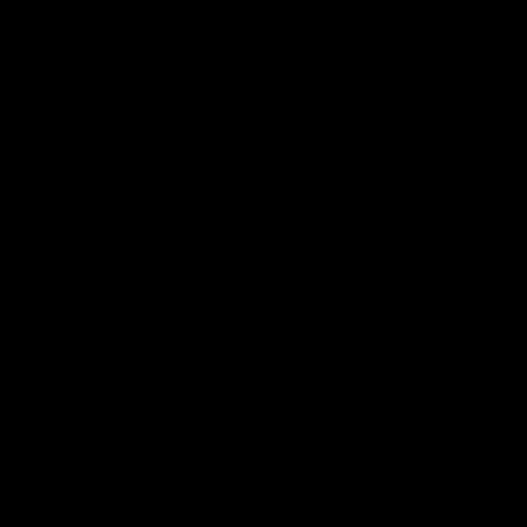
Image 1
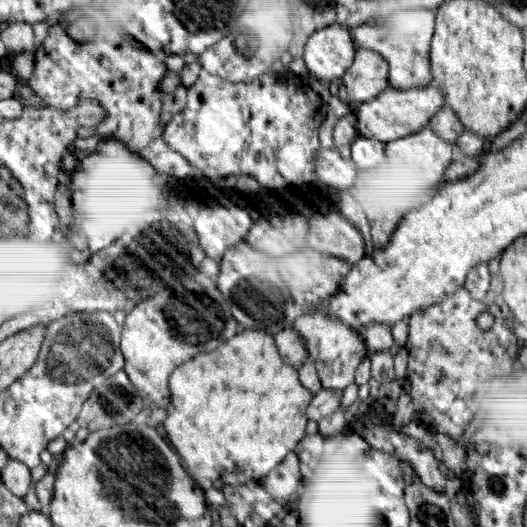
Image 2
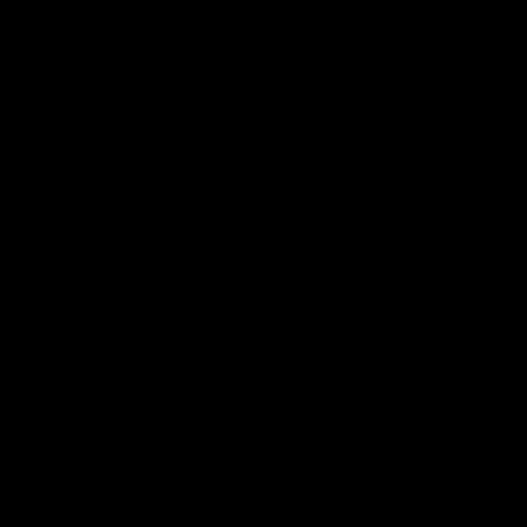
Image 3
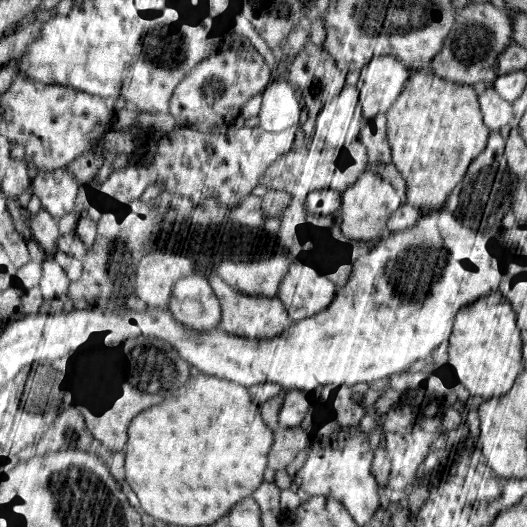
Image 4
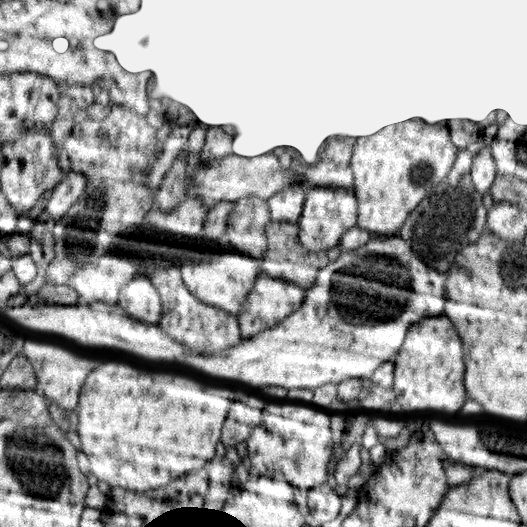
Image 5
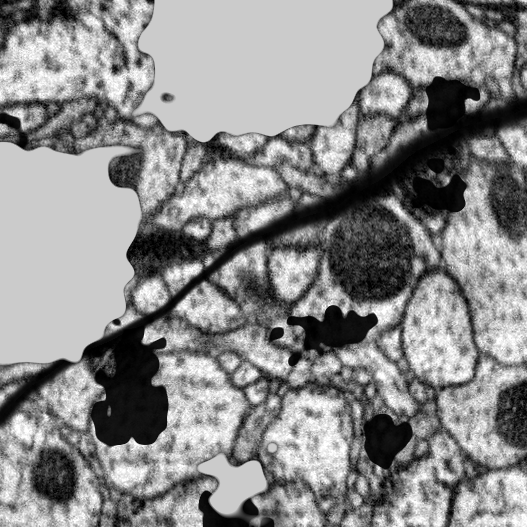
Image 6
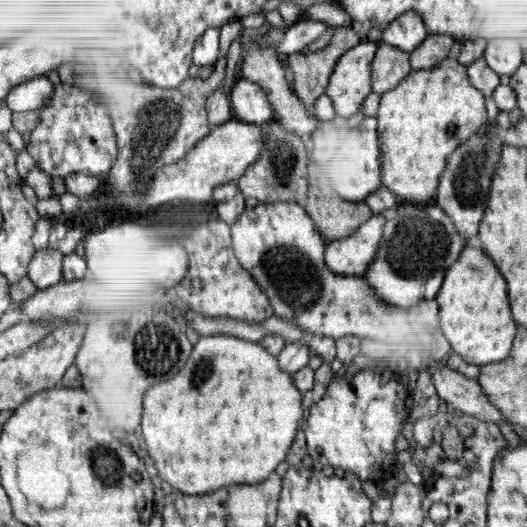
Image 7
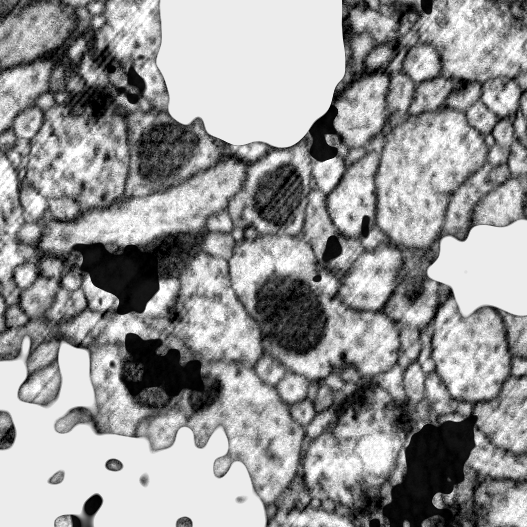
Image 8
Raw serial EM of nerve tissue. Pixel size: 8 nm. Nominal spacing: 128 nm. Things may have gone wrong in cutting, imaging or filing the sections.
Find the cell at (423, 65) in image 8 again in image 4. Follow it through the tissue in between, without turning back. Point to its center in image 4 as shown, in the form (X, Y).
(382, 82)

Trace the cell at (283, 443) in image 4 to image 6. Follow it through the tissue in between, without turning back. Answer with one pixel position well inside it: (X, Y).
(251, 439)

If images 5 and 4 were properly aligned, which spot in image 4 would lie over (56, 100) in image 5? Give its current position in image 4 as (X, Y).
(85, 115)

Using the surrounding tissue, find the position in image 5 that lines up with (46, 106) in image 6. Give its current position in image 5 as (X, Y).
(41, 85)

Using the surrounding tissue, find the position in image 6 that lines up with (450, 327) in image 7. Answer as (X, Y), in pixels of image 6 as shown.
(410, 349)

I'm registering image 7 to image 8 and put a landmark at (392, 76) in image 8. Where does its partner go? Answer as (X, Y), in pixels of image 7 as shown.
(388, 40)

